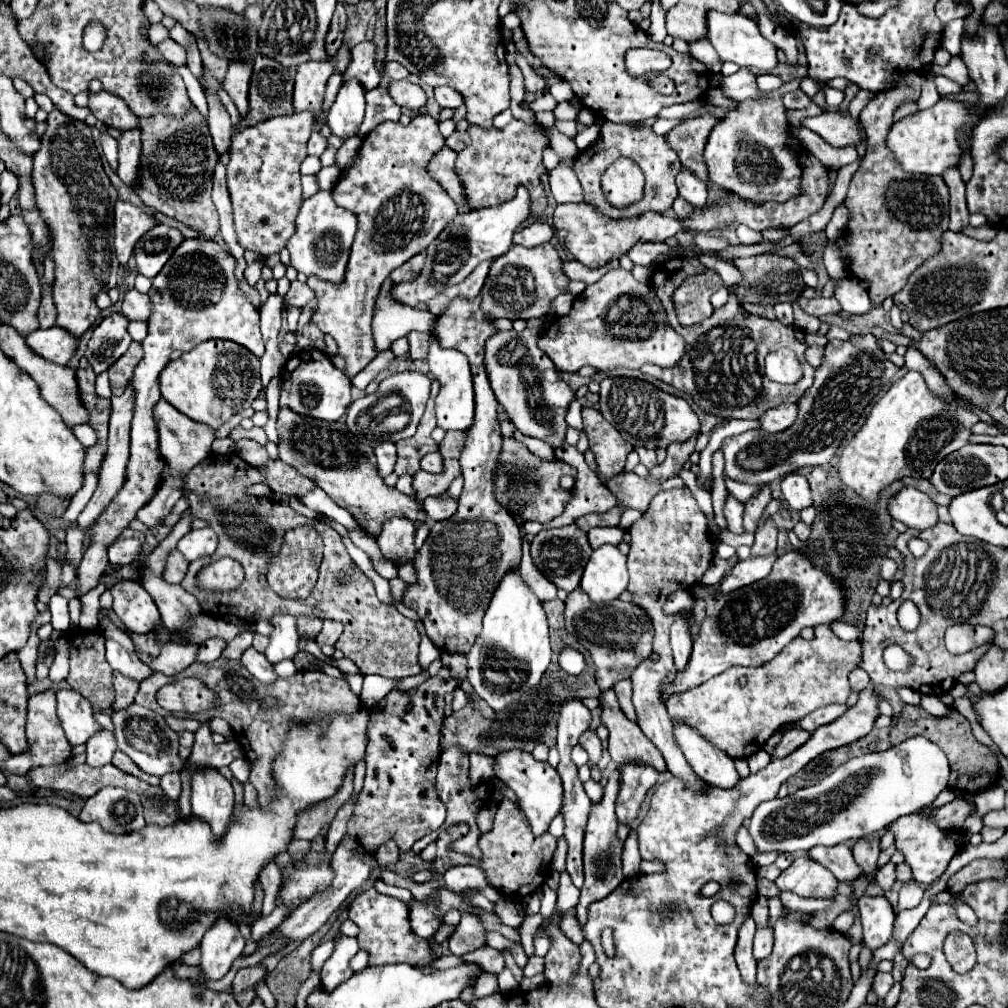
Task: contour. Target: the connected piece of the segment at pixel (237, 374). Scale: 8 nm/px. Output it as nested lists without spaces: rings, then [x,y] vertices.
[[[205,341],[197,345],[193,351],[183,353],[177,361],[171,361],[159,381],[161,397],[169,401],[169,405],[211,429],[221,427],[235,413],[251,407],[253,399],[261,391],[259,359],[231,341]]]

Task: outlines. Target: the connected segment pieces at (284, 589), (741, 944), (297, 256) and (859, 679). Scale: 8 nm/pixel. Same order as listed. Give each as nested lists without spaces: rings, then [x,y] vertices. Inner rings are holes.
[[[297,527],[285,533],[279,553],[269,561],[267,567],[267,583],[271,589],[285,599],[305,600],[312,593],[318,579],[322,561],[323,541],[313,527]]]
[[[747,915],[747,919],[739,927],[739,939],[735,947],[737,967],[747,983],[755,983],[755,975],[757,975],[757,961],[753,957],[753,947],[751,947],[753,935],[755,935],[755,921],[751,915]]]
[[[319,191],[315,193],[313,197],[305,199],[301,209],[299,209],[299,215],[297,215],[297,227],[295,227],[295,233],[293,237],[287,241],[287,251],[291,255],[291,261],[289,265],[295,267],[299,273],[303,275],[315,275],[317,279],[323,279],[323,281],[329,281],[329,283],[339,283],[341,279],[345,279],[345,269],[347,269],[347,261],[349,261],[349,249],[351,249],[351,243],[353,243],[353,237],[355,237],[355,231],[357,231],[357,219],[353,217],[353,213],[349,213],[347,209],[341,209],[329,191]],[[325,233],[337,233],[341,237],[341,253],[337,257],[335,263],[321,263],[315,255],[315,245],[317,241],[323,239]]]
[[[853,669],[851,673],[849,673],[849,683],[851,683],[851,689],[855,691],[855,693],[859,693],[859,691],[863,691],[869,683],[871,683],[871,679],[869,679],[869,675],[863,671],[863,669]]]

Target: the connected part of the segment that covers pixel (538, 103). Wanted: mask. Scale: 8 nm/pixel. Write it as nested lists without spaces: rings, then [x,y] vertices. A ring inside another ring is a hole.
[[[550,93],[544,94],[534,102],[528,103],[523,101],[521,103],[521,106],[531,108],[535,113],[540,111],[553,111],[556,105],[557,101],[552,97]]]

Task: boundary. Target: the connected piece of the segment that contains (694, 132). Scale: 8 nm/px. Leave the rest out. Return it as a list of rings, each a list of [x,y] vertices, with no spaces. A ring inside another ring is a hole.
[[[703,115],[695,119],[681,121],[675,129],[667,133],[667,143],[679,153],[683,167],[689,167],[695,177],[707,181],[707,165],[703,161],[703,147],[709,133],[721,119],[715,115]]]

